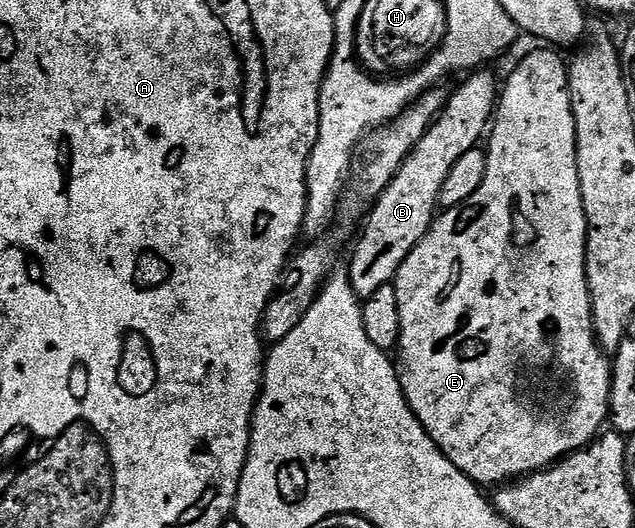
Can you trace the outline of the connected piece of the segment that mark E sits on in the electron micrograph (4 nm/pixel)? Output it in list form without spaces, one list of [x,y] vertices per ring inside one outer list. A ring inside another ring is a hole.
[[[546,50],[550,51],[534,51],[531,55],[524,56],[519,61],[518,68],[507,79],[504,79],[496,114],[488,131],[490,147],[488,146],[486,151],[486,176],[480,189],[476,189],[476,193],[467,203],[462,203],[458,207],[445,208],[435,218],[428,233],[419,241],[416,249],[408,253],[404,265],[400,265],[398,275],[392,284],[396,289],[396,301],[400,301],[400,341],[398,342],[400,352],[402,351],[400,374],[408,405],[416,418],[422,422],[424,429],[432,437],[432,441],[446,454],[448,461],[452,461],[452,465],[456,465],[460,473],[464,473],[473,483],[479,485],[485,484],[484,482],[504,485],[509,481],[517,481],[536,471],[543,471],[546,467],[554,466],[565,456],[566,448],[571,452],[589,447],[594,442],[595,436],[607,426],[610,418],[612,363],[607,352],[602,350],[594,332],[594,314],[590,304],[590,286],[586,276],[586,210],[580,189],[578,154],[576,153],[576,121],[570,100],[568,63],[565,58],[562,60],[558,56],[561,54],[557,50]],[[514,371],[516,371],[516,381],[520,381],[520,403],[518,403],[518,395],[514,395]],[[522,403],[548,403],[548,405],[534,405],[534,413],[532,413],[534,419],[530,419],[530,411],[526,411]],[[500,415],[506,415],[504,426],[498,426]],[[590,415],[592,417],[588,425],[589,433],[572,431],[579,427],[582,417]]]

